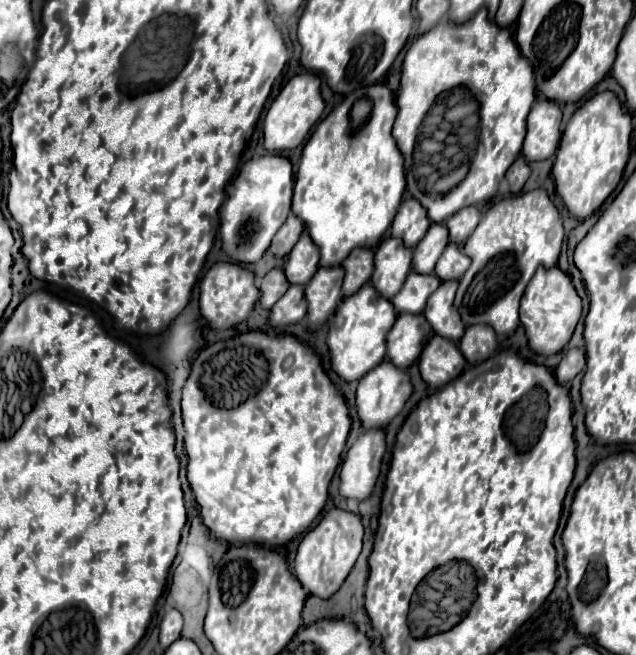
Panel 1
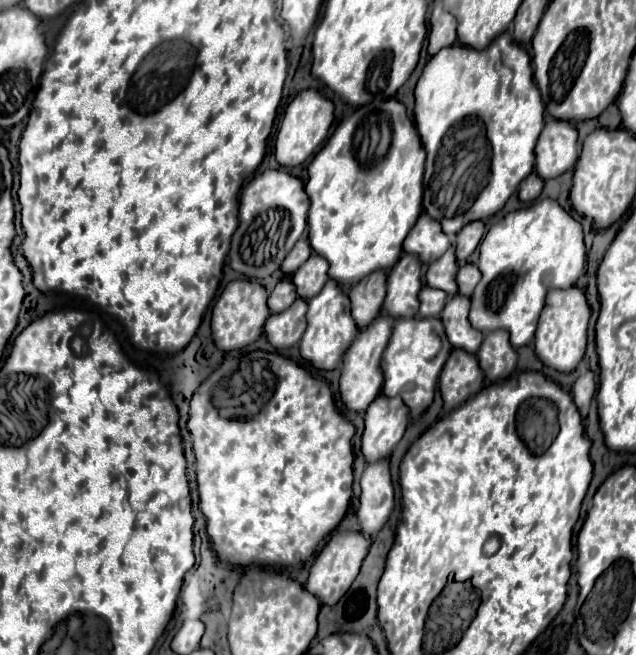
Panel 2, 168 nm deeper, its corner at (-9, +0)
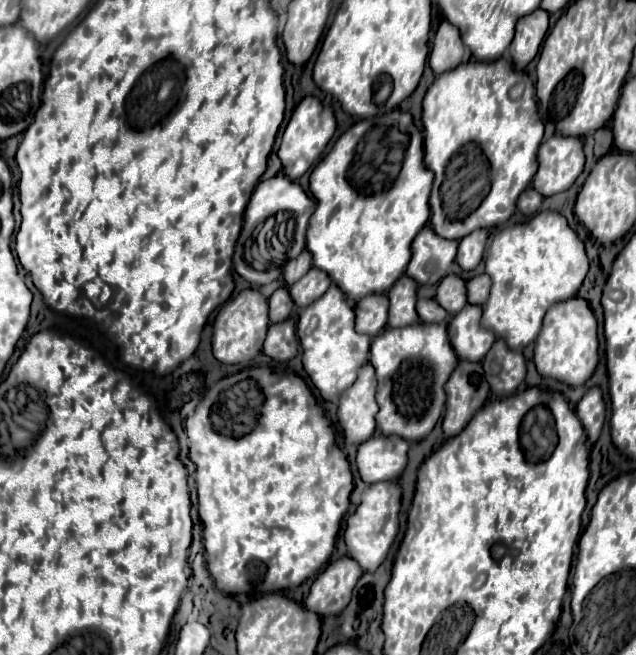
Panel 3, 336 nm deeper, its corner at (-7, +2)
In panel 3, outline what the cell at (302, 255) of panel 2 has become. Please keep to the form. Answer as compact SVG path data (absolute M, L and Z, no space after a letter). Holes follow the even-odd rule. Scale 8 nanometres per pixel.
M303 250L295 260L287 262L285 270L283 270L283 278L285 278L285 284L291 286L295 284L299 278L303 278L303 274L307 274L307 270L311 268L313 260L311 260L311 254L307 250Z

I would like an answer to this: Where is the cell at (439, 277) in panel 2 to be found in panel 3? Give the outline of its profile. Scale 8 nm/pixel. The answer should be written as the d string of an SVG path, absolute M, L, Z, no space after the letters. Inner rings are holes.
M451 274L445 276L439 286L437 286L437 296L435 300L439 302L439 306L443 306L449 314L457 314L459 310L463 310L463 306L467 306L467 290L465 290L465 282Z

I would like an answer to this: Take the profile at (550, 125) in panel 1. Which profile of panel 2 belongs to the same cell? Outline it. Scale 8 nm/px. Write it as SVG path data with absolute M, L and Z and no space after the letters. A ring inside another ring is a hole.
M549 120L537 140L535 168L539 176L557 178L577 162L577 130L569 120Z

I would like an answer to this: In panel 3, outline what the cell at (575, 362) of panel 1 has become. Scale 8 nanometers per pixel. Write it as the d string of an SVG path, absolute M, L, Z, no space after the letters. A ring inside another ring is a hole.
M597 386L591 388L581 398L575 412L577 412L577 418L581 420L581 424L585 428L585 434L587 434L587 448L593 448L601 436L601 430L603 430L603 424L607 418L607 414L605 414L607 408L605 408L605 400L603 400L601 390Z

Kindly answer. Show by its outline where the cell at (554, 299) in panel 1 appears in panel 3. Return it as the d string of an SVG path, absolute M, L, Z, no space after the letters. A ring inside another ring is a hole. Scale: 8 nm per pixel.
M571 298L555 304L543 322L543 330L535 342L535 366L543 378L559 380L571 388L583 386L599 364L597 320L583 298Z

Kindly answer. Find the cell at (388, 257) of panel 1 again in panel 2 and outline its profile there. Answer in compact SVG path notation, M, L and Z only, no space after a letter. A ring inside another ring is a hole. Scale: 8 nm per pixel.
M403 252L397 268L387 274L387 296L385 312L395 318L409 318L417 314L419 300L417 292L421 290L421 260L417 256Z

